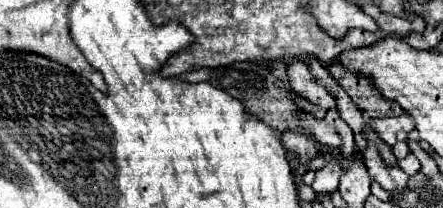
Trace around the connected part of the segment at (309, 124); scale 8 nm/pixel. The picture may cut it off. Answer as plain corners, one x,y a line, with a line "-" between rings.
308,113
308,117
304,117
302,127
304,127
308,133
312,133
312,137
314,137
320,145
328,145
328,147
340,147
340,145
342,145
342,141
340,141
342,137
338,135
336,127
332,127
332,125
328,125
328,123
324,123
324,121
316,121
310,113

